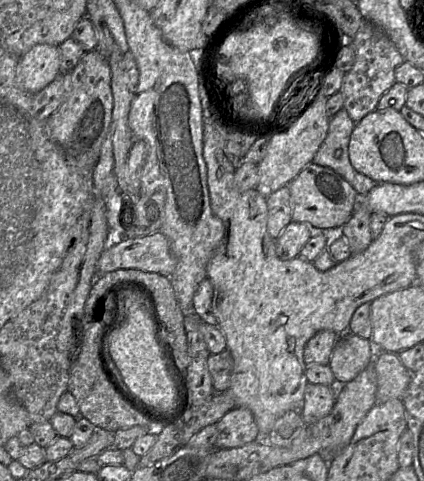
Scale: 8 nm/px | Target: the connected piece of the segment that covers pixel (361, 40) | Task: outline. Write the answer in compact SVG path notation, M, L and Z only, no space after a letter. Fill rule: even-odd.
M364 19L351 42L355 62L352 69L345 73L340 92L344 99L343 108L354 123L358 123L368 113L376 110L380 97L396 82L395 68L404 62L404 58L383 30Z

